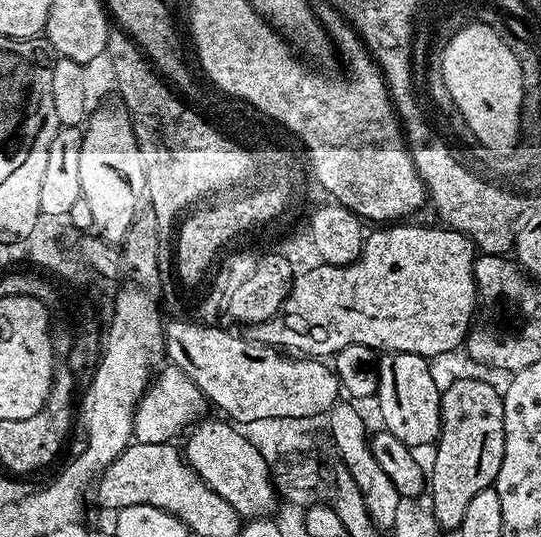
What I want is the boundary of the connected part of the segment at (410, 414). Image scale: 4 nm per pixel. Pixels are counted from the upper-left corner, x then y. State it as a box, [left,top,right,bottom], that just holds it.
[378,351,442,449]

